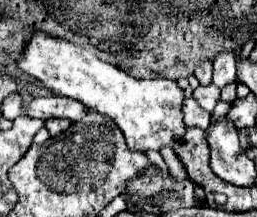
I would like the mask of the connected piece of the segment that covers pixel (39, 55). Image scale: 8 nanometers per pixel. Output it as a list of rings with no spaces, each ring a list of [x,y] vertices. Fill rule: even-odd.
[[[36,30],[18,58],[18,68],[38,78],[52,92],[78,100],[84,106],[96,108],[100,114],[110,116],[124,132],[130,150],[142,152],[158,150],[160,146],[172,146],[174,140],[186,130],[182,120],[184,90],[174,80],[138,80],[120,68],[94,58],[92,52],[74,42]]]

